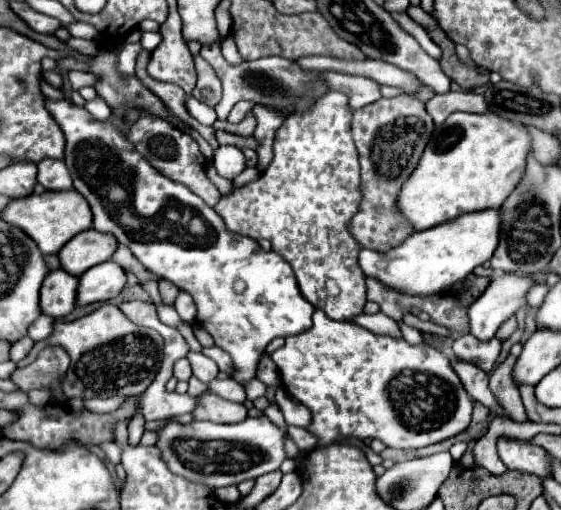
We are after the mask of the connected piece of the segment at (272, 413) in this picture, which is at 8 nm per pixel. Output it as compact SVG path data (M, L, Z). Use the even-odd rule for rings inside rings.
M270 403L270 407L268 407L268 409L264 409L264 415L266 415L272 423L278 423L278 427L286 429L286 421L284 421L282 411L280 411L280 407L278 407L276 403Z

